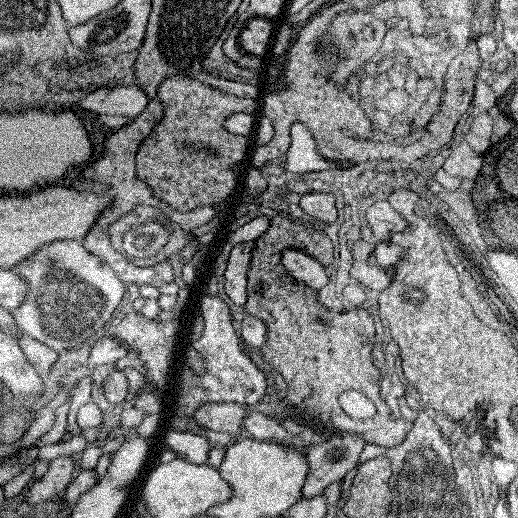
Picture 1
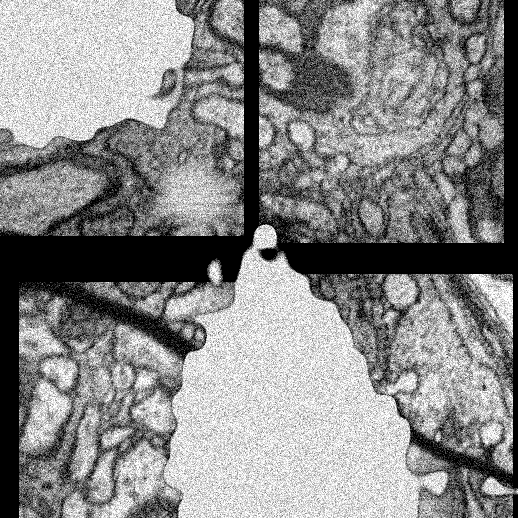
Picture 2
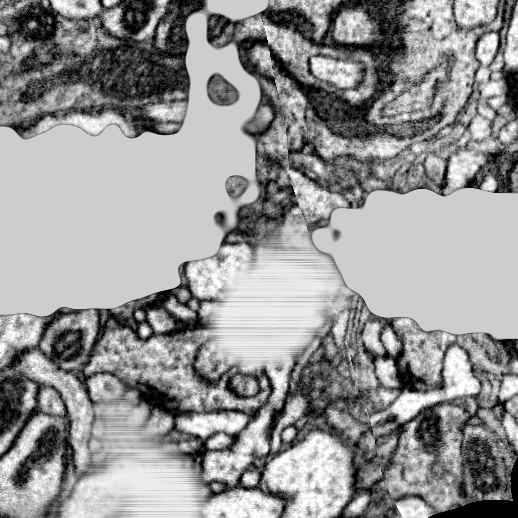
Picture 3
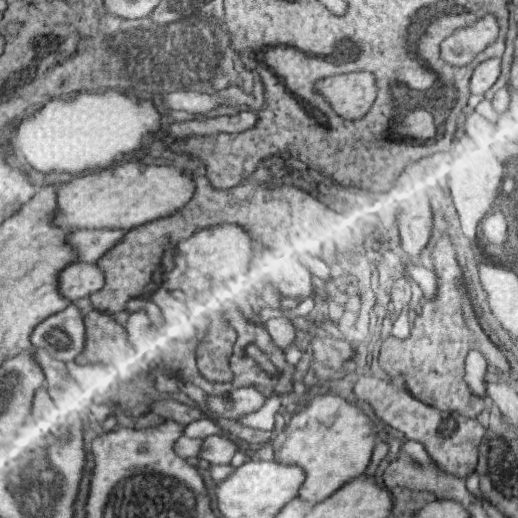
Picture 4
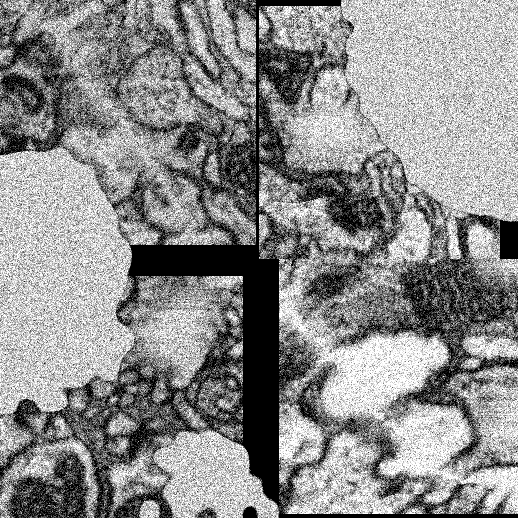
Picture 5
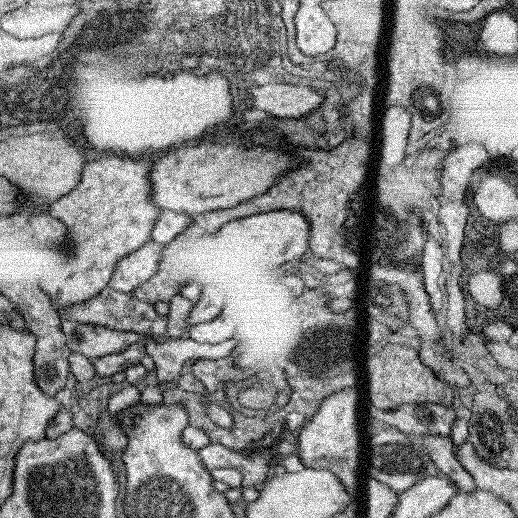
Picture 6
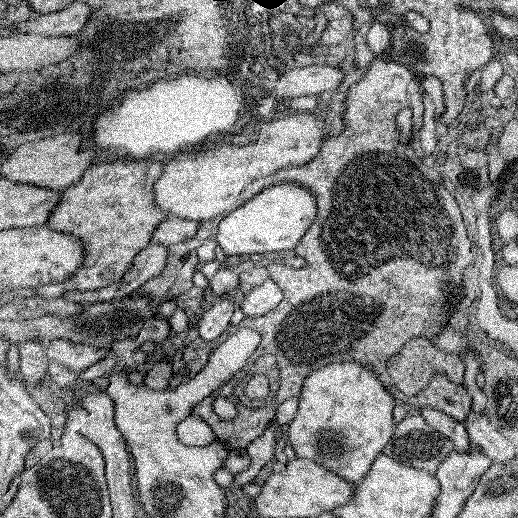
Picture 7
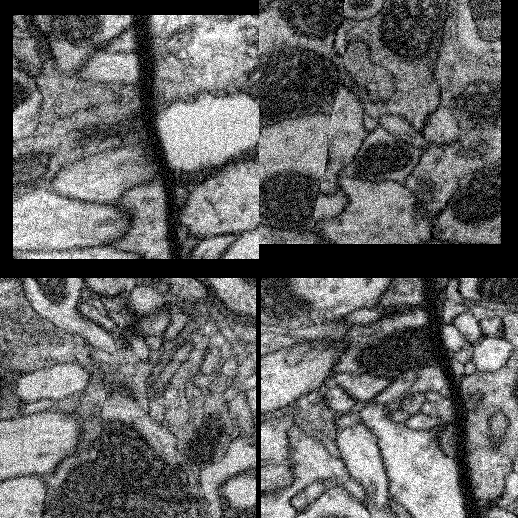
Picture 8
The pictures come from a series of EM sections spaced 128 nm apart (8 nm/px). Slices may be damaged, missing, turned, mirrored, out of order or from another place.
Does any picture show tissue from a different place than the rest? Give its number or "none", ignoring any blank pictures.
none

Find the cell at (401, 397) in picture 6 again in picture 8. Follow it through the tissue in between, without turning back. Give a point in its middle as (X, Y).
(375, 80)

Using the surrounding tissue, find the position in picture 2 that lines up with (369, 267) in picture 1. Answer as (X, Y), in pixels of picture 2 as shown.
(371, 304)

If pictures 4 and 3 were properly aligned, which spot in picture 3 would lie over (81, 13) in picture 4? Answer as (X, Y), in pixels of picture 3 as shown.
(96, 25)

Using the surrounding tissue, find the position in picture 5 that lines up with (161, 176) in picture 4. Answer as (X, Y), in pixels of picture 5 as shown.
(425, 421)

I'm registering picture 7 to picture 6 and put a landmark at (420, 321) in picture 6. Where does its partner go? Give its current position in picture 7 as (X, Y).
(447, 312)

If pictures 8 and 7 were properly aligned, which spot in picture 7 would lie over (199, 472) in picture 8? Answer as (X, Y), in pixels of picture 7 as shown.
(480, 202)

